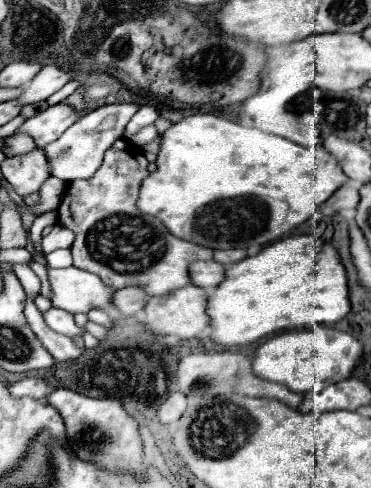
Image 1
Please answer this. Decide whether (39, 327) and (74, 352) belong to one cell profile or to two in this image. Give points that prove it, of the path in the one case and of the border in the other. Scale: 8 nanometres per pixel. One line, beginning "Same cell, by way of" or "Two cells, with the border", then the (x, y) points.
Same cell, by way of (57, 338)

